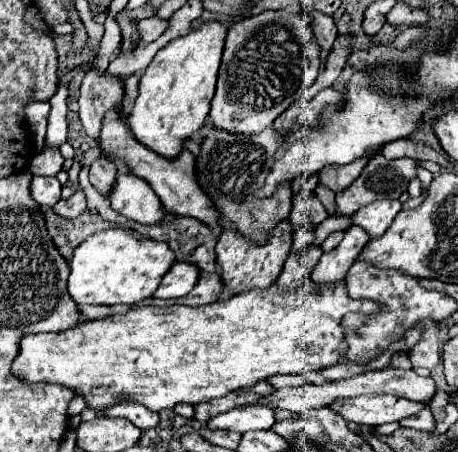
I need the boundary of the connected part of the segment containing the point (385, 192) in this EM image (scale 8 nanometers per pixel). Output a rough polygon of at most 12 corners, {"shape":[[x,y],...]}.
{"shape":[[378,153],[350,187],[336,213],[354,215],[376,199],[398,199],[416,177],[416,161]]}

